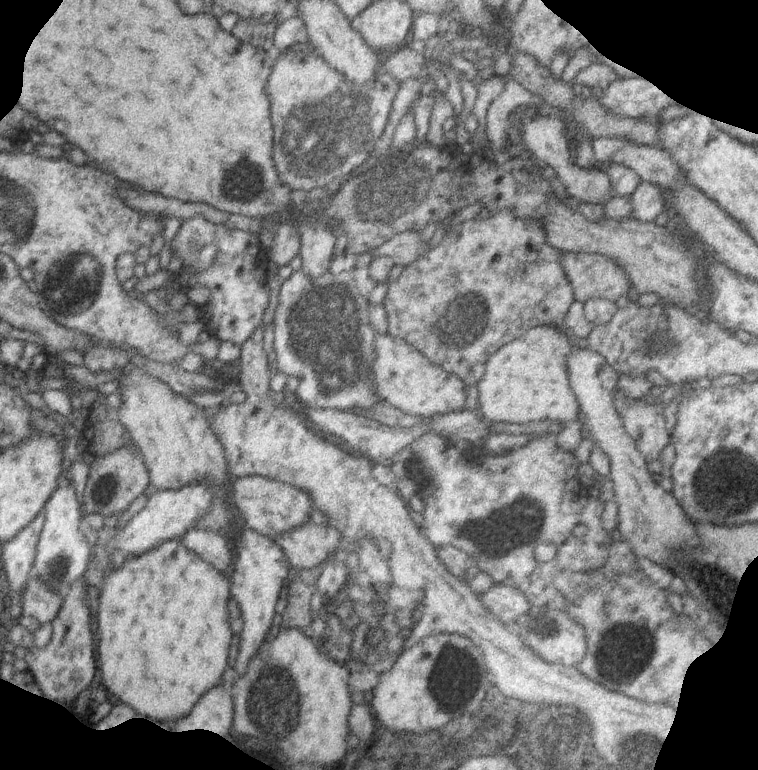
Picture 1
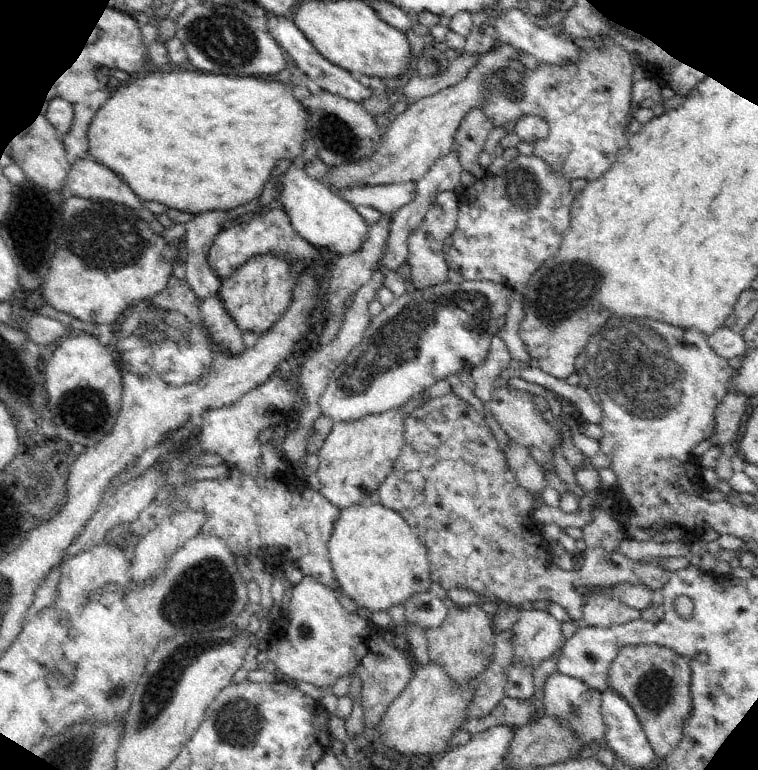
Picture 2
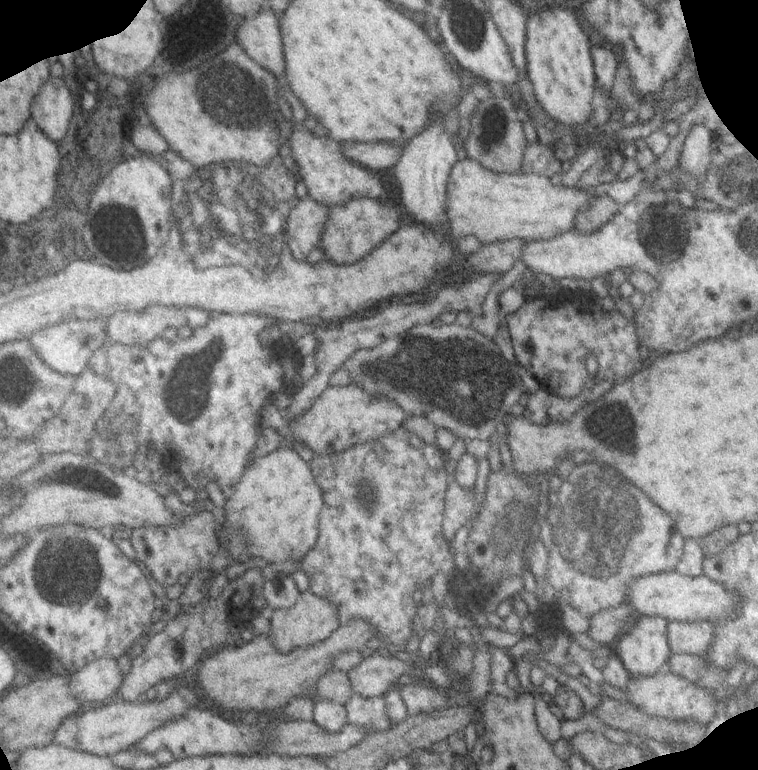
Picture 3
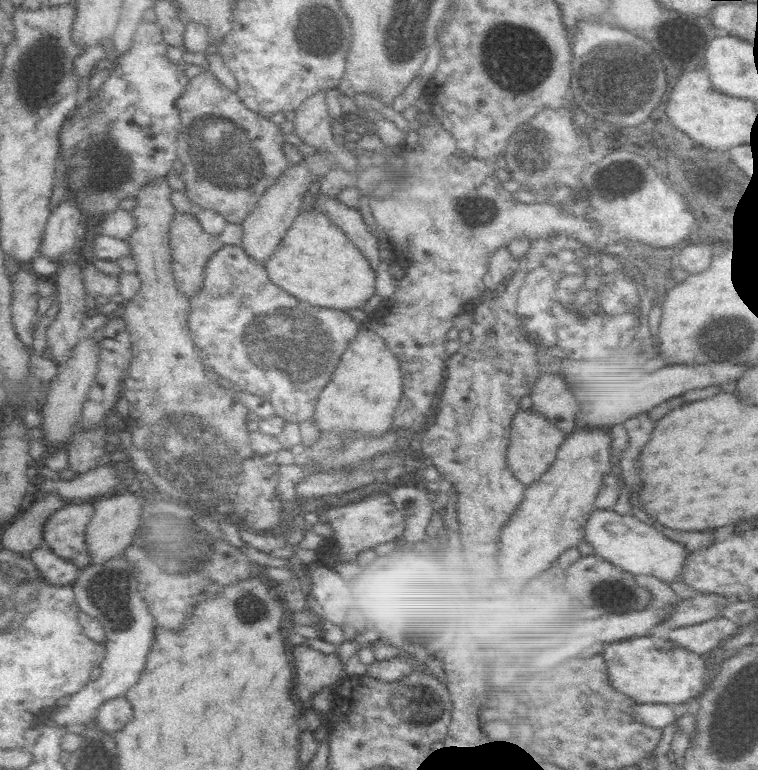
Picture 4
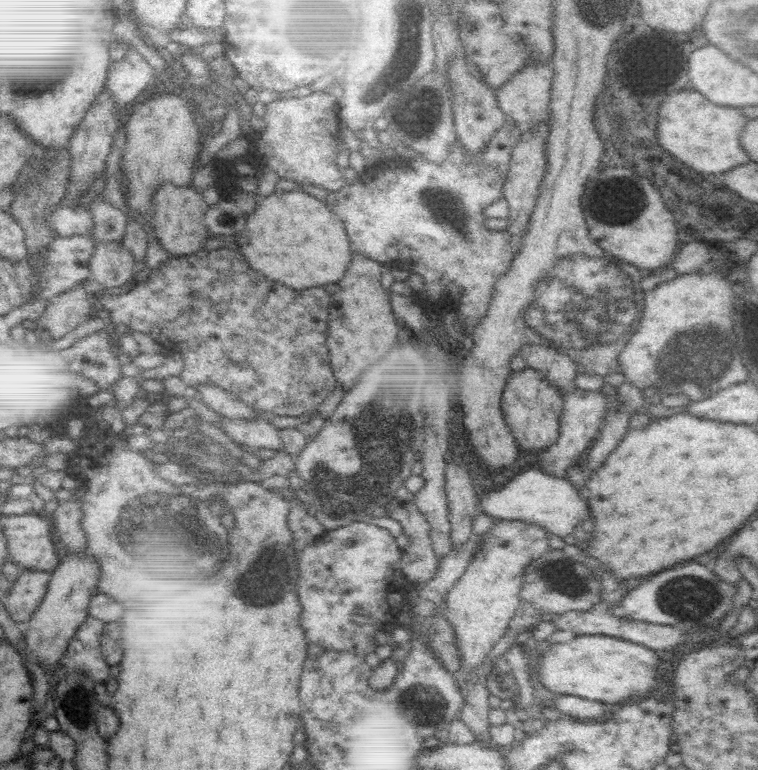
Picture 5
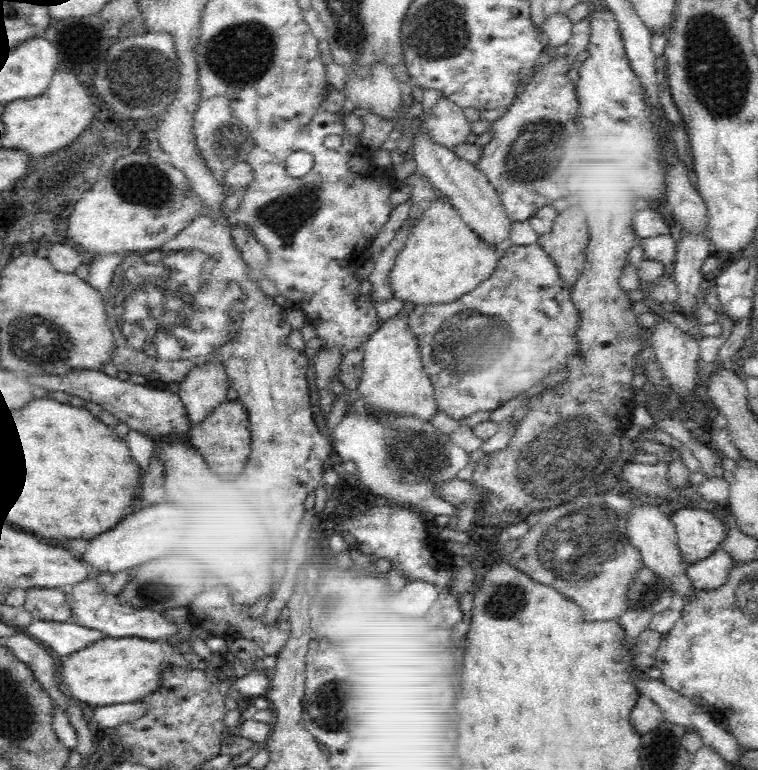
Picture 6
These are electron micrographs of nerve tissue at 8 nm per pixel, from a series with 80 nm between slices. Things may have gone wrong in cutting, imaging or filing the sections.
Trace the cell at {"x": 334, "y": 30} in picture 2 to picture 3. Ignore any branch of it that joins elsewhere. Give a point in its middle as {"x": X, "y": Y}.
{"x": 561, "y": 71}

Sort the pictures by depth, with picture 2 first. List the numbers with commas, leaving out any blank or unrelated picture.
2, 5, 3, 1, 6, 4

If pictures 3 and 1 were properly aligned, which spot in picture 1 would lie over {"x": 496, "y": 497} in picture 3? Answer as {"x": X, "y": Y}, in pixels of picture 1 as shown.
{"x": 379, "y": 223}

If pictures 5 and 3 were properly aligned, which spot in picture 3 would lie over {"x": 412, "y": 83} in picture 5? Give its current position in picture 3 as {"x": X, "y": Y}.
{"x": 85, "y": 463}

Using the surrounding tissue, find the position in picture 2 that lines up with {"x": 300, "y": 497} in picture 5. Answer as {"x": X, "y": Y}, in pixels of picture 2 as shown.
{"x": 505, "y": 332}

